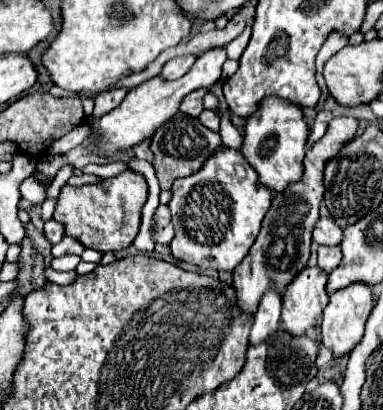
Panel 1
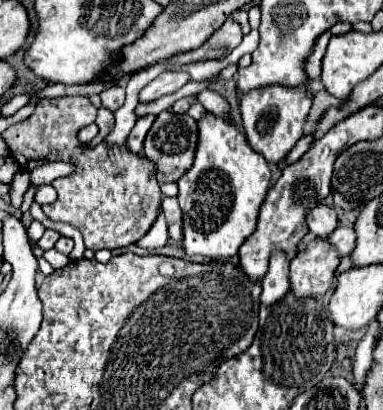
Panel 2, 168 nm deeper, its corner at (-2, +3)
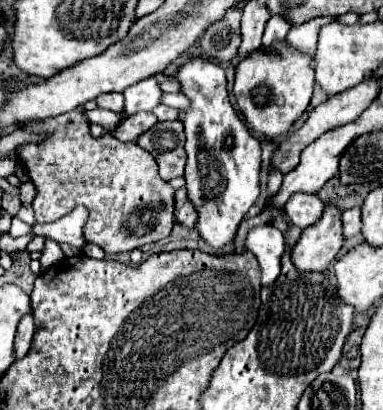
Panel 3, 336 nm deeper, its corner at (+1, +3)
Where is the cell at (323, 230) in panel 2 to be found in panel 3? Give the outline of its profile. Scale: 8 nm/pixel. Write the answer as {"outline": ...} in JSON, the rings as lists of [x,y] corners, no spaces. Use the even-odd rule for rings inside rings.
{"outline":[[[296,193],[286,201],[284,211],[292,225],[306,229],[308,225],[314,225],[322,217],[324,203],[312,193]]]}

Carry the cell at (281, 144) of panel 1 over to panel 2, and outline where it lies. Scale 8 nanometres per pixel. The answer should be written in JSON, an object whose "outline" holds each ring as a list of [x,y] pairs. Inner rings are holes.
{"outline":[[[261,87],[261,91],[251,91],[249,95],[243,95],[241,97],[241,117],[243,117],[243,129],[245,129],[251,149],[261,153],[267,159],[267,163],[277,163],[279,167],[285,165],[287,153],[303,137],[309,109],[311,109],[311,99],[307,97],[307,87],[297,87],[297,91],[289,91],[287,87]]]}

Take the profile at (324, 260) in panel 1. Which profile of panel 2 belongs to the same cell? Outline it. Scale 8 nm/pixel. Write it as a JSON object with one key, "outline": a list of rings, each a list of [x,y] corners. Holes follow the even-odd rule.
{"outline":[[[339,225],[337,231],[333,231],[333,235],[327,237],[329,245],[339,253],[339,257],[345,257],[351,253],[353,249],[353,243],[355,243],[355,235],[353,235],[353,229],[351,227],[343,227]]]}

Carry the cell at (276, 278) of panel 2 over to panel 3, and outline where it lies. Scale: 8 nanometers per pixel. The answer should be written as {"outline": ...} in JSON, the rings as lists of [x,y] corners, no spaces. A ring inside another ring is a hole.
{"outline":[[[272,225],[252,227],[246,237],[246,249],[252,251],[262,269],[262,285],[274,283],[280,271],[280,259],[284,251],[284,235]]]}

